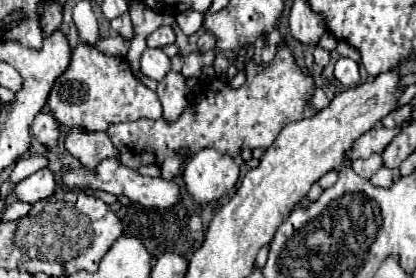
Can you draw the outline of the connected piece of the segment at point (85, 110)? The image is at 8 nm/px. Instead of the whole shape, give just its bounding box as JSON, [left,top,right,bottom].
[47,44,161,132]

